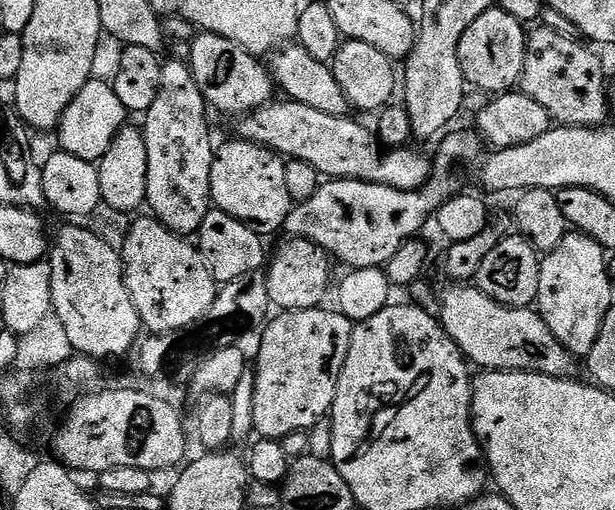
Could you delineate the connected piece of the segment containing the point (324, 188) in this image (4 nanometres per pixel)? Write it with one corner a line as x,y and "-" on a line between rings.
474,131
471,132
455,132
452,136
444,135
438,141
439,153
433,156
431,177
422,188
414,192
396,192
384,184
331,178
320,183
318,190
307,200
298,201
292,207
282,231
287,232
288,237
313,242
328,257
348,264
348,269
383,268
389,258
401,250
404,242
418,237
427,220
429,224
440,206
451,199
451,179
455,176
455,164
480,159
480,137

